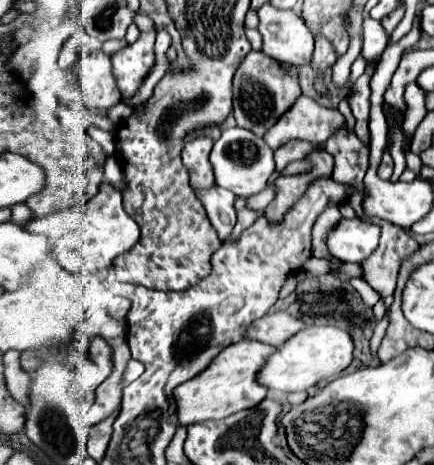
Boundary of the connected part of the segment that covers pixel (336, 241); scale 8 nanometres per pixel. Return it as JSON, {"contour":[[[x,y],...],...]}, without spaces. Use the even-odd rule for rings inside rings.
{"contour":[[[342,219],[328,235],[328,249],[334,257],[346,263],[366,261],[378,247],[380,227],[360,223],[360,219]]]}

